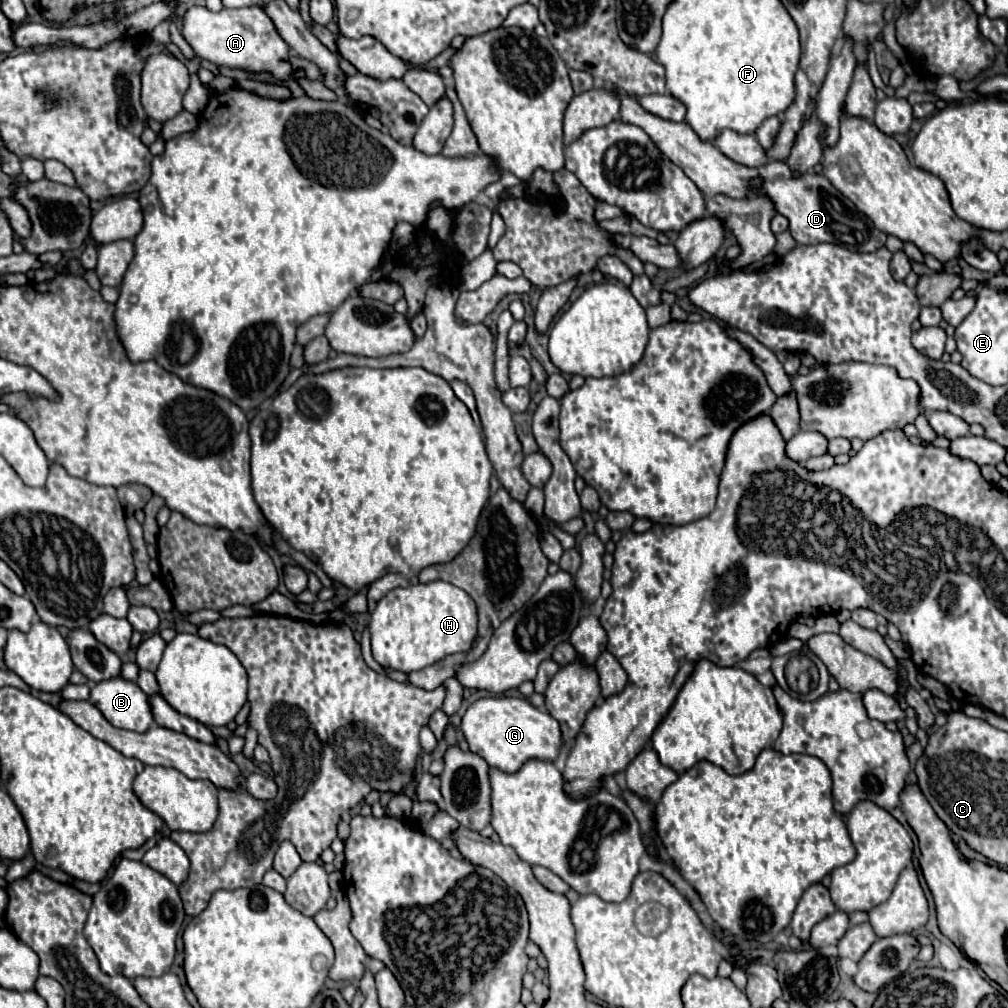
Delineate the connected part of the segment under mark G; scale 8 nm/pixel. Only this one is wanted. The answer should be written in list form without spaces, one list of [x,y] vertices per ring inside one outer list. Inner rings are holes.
[[[484,697],[474,701],[462,717],[460,731],[472,753],[506,773],[516,773],[528,759],[556,761],[562,749],[558,721],[520,697]]]

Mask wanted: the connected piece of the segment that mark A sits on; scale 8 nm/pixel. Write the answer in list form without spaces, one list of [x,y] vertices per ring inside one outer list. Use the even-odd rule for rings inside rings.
[[[190,7],[182,17],[182,37],[194,49],[200,59],[208,59],[218,67],[238,67],[254,73],[268,71],[276,79],[302,77],[302,73],[292,73],[288,65],[290,49],[276,37],[276,29],[262,7],[242,7],[242,9],[222,9],[218,13],[208,11],[206,7]]]

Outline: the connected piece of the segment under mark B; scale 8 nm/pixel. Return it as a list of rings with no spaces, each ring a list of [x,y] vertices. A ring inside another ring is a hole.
[[[122,677],[106,679],[90,689],[90,699],[104,719],[120,729],[144,733],[154,723],[148,695],[132,681]]]

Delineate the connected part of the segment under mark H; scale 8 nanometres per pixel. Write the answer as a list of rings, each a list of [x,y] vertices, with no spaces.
[[[430,581],[388,591],[370,615],[372,657],[402,673],[420,671],[448,655],[470,651],[476,639],[476,603],[460,587],[446,581]]]

